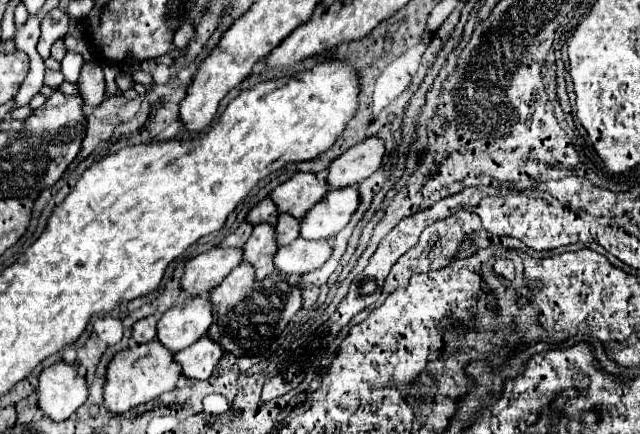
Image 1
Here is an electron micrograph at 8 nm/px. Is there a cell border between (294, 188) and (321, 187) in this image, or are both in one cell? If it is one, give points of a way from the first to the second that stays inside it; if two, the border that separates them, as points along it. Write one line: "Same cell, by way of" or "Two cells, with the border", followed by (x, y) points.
Same cell, by way of (299, 184), (305, 186)

